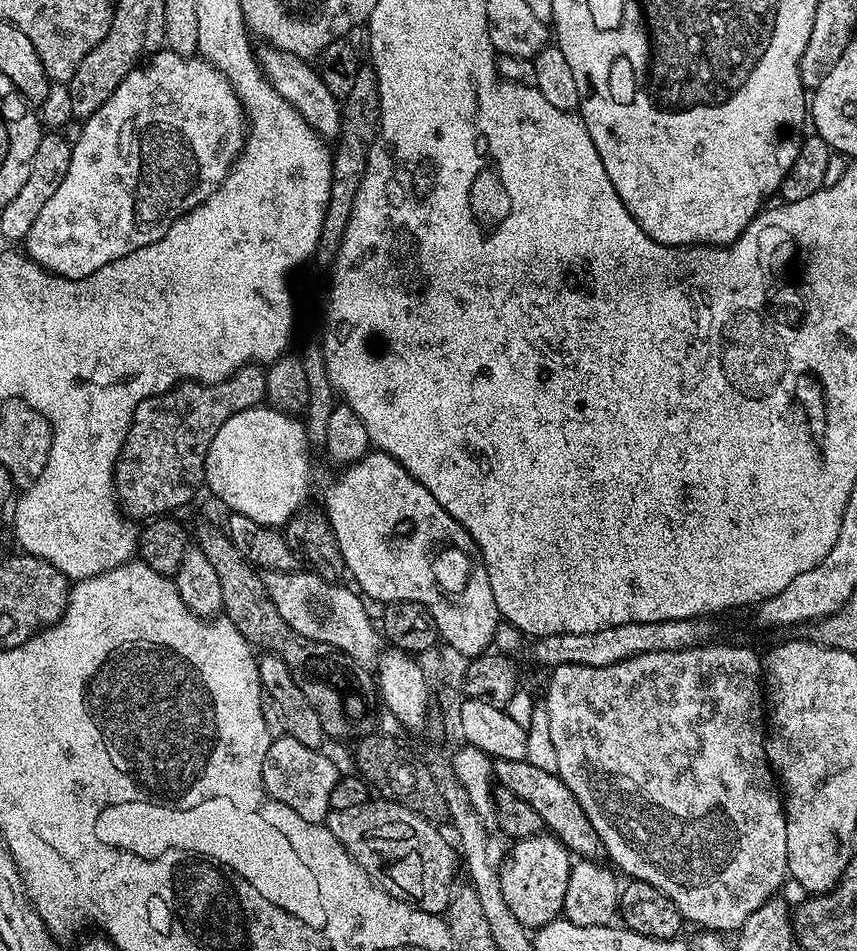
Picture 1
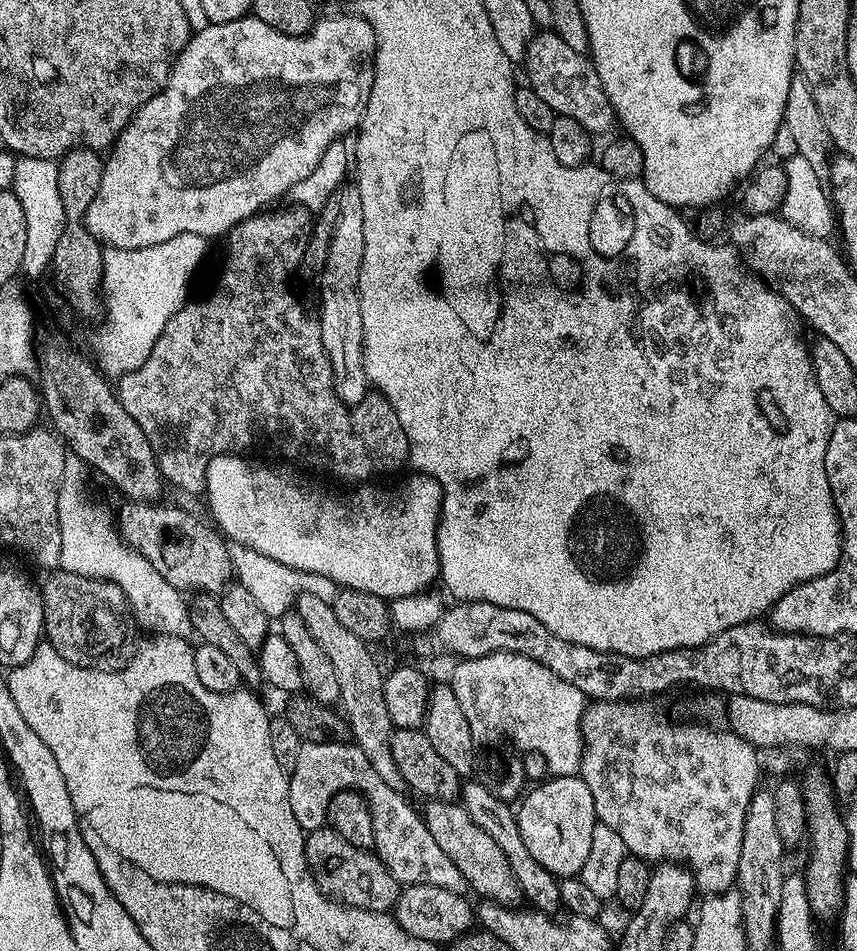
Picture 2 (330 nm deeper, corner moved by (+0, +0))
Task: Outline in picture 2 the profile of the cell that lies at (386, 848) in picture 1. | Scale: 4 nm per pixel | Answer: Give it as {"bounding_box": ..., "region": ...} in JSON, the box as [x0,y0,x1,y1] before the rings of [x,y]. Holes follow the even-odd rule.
{"bounding_box":[304,826,402,912],"region":[[[325,826],[305,835],[304,853],[314,882],[325,896],[331,896],[340,904],[348,904],[352,908],[362,910],[388,912],[395,909],[402,885],[392,877],[390,870],[386,870],[375,851],[346,842],[346,838]]]}

